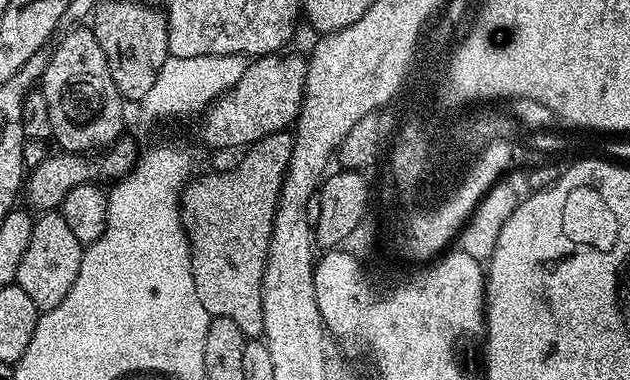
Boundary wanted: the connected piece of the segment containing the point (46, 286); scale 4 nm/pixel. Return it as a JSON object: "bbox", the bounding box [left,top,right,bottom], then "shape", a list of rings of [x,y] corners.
{"bbox":[16,210,83,313],"shape":[[[46,210],[35,219],[32,242],[28,242],[20,270],[16,270],[16,283],[24,290],[24,294],[28,294],[28,298],[32,298],[39,313],[51,312],[53,308],[60,306],[60,302],[64,302],[64,298],[68,298],[68,290],[72,290],[76,274],[80,274],[83,251],[83,244],[76,238],[76,234],[72,234],[61,211]]]}

